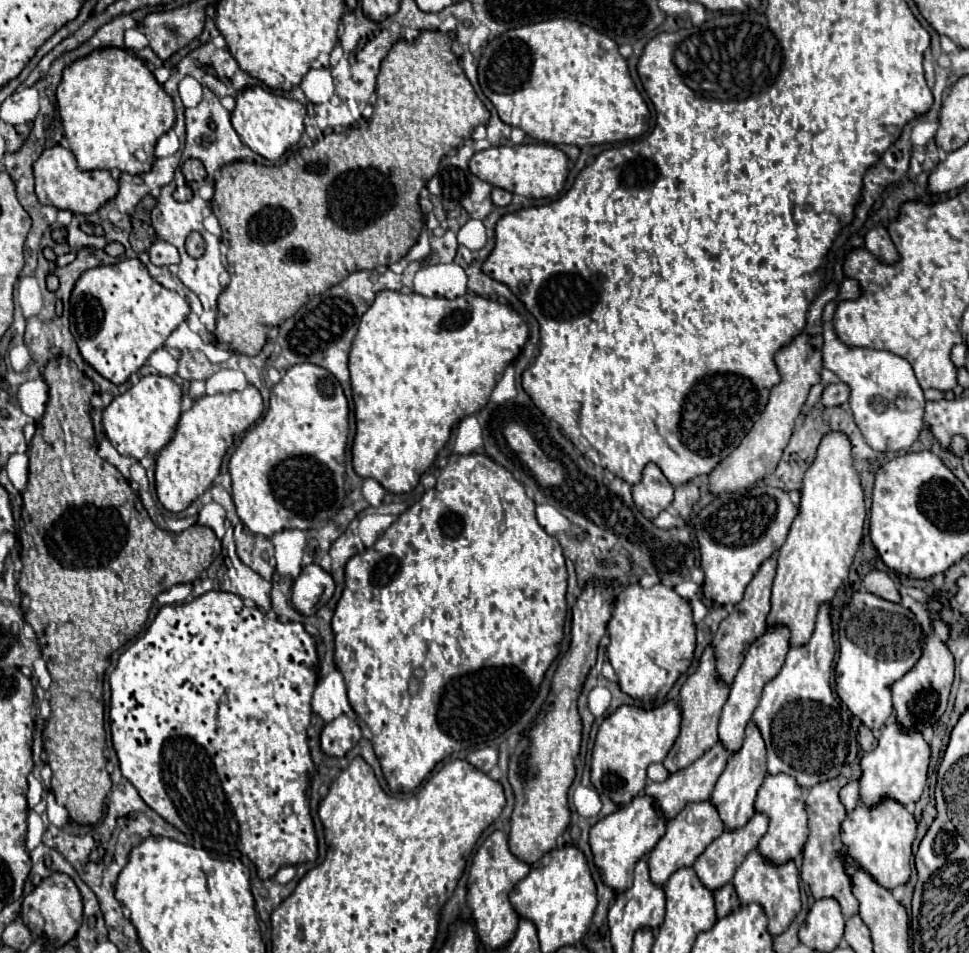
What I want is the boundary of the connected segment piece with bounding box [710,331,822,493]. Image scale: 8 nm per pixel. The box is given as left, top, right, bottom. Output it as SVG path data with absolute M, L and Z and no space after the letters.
M808 333L796 335L788 345L784 345L774 361L778 367L778 373L782 381L770 391L770 399L750 433L744 437L744 441L710 473L710 491L712 493L726 493L734 489L746 489L752 487L756 481L760 481L764 475L774 473L788 441L794 431L796 419L802 413L802 407L806 403L808 391L814 383L820 383L820 371L822 371L822 351L810 343Z

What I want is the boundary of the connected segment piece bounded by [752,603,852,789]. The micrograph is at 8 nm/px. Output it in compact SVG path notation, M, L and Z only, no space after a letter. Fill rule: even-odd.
M830 603L822 605L816 629L802 649L790 649L780 673L766 683L752 721L762 731L768 749L768 773L788 773L808 789L820 781L840 775L850 747L850 719L842 717L840 703L834 703L830 689L830 669L836 655ZM808 701L808 703L798 703ZM820 701L820 703L812 703Z

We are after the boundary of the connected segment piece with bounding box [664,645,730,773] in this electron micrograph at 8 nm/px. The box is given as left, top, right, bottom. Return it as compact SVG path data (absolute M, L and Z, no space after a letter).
M708 645L700 657L694 675L690 675L680 689L680 711L682 711L680 735L674 741L668 757L664 759L664 767L670 773L676 773L678 769L684 769L692 761L696 761L698 757L702 757L706 749L710 749L718 741L718 719L728 693L730 693L730 685L718 675L714 647Z

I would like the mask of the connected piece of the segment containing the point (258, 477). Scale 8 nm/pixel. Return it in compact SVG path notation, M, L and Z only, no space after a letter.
M298 363L298 365L292 365L284 371L282 379L272 387L270 391L270 405L268 405L268 411L264 413L264 417L252 425L242 441L236 445L234 453L230 455L230 463L228 463L228 471L230 471L230 477L232 477L232 499L234 499L234 505L236 505L236 513L238 517L242 519L242 523L252 531L252 533L260 533L260 535L272 535L276 531L282 531L282 529L312 529L312 527L322 527L326 521L334 519L336 513L342 509L342 501L346 499L346 491L344 491L344 449L346 449L346 437L348 437L348 401L342 393L342 387L338 383L338 379L318 367L318 365L310 365L310 363Z

